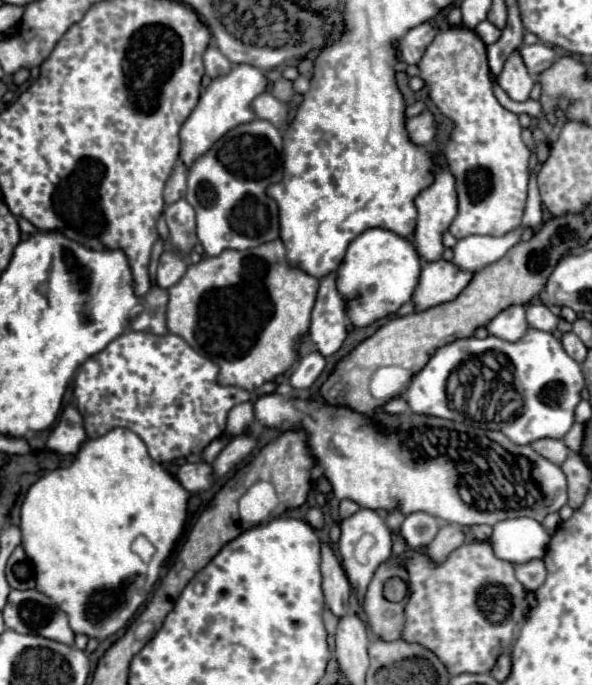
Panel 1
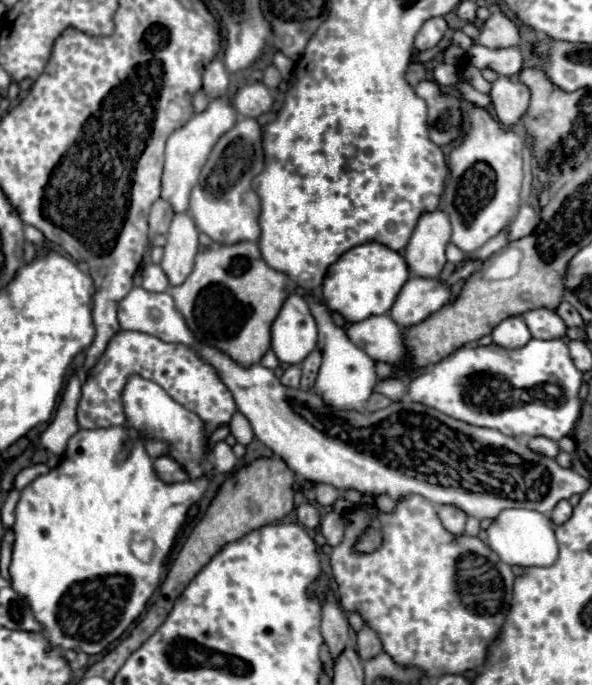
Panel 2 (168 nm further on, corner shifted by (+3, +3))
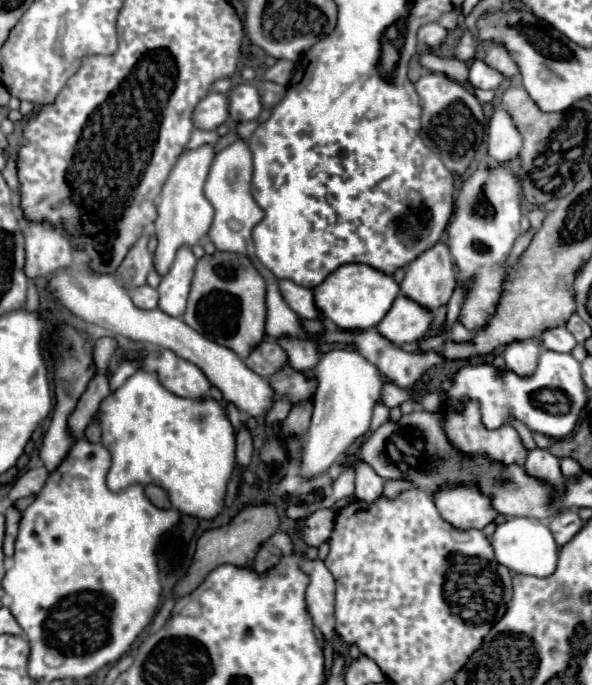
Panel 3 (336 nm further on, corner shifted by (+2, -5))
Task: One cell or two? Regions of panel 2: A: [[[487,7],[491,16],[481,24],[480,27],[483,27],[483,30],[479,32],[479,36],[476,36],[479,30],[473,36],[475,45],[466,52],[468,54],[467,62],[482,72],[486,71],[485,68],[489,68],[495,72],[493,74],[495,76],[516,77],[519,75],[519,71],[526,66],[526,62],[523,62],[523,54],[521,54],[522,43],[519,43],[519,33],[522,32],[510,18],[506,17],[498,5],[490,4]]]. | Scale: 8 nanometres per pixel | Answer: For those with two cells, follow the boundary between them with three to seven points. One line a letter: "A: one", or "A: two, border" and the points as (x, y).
A: two, border (475, 44), (492, 48), (520, 47)

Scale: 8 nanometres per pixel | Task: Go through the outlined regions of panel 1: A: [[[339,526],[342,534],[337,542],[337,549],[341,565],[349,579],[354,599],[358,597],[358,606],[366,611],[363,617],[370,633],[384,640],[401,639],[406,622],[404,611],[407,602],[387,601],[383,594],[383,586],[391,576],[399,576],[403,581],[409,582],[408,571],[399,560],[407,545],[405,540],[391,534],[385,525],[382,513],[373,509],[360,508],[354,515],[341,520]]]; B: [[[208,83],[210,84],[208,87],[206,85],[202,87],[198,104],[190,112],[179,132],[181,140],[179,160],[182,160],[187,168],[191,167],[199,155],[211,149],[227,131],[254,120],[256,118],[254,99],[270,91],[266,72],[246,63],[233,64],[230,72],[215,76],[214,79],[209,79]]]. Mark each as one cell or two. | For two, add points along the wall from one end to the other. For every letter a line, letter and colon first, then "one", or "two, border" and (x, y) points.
A: two, border (394, 535), (390, 554), (375, 569), (367, 584), (361, 606)
B: one

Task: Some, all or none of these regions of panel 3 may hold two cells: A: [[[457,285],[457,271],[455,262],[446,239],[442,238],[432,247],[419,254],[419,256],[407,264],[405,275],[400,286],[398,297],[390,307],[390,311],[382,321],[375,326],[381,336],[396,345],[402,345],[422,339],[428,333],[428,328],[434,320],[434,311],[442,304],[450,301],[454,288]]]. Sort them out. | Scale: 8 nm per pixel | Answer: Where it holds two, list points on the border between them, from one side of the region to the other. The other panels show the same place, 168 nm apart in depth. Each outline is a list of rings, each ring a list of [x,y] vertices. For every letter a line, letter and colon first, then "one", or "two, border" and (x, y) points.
A: two, border (400, 293), (407, 295), (433, 311)

